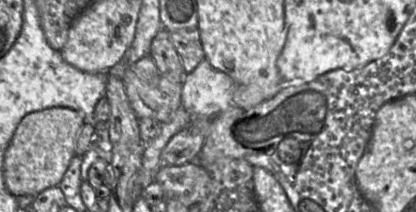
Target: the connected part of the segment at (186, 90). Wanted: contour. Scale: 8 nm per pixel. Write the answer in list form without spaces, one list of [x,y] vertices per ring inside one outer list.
[[[204,60],[183,79],[181,94],[182,105],[194,118],[213,117],[225,111],[232,104],[232,89],[236,83],[224,72],[211,66]]]

